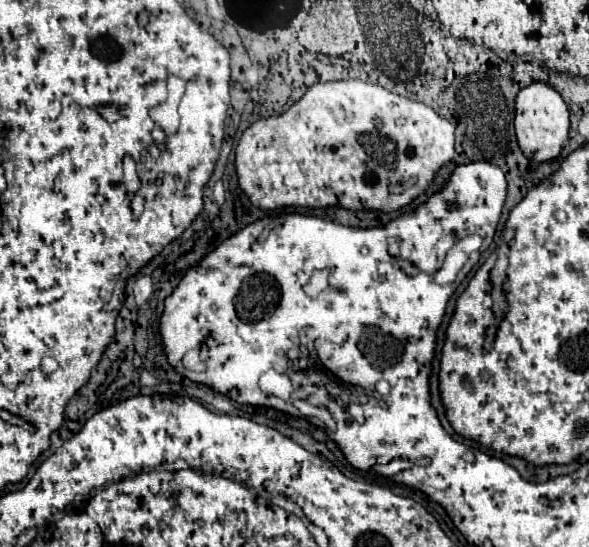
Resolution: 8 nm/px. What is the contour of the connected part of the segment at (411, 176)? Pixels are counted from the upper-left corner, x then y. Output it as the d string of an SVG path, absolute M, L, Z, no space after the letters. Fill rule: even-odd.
M341 80L341 82L319 82L311 90L305 92L305 96L295 102L287 112L281 116L269 116L259 118L253 122L241 136L237 148L235 148L235 168L241 190L247 194L253 206L263 210L275 210L275 208L287 208L287 206L307 206L307 208L327 208L327 206L341 206L347 210L375 210L375 212L395 212L403 206L411 204L419 194L423 194L429 184L433 182L435 174L453 160L453 140L455 140L455 126L441 116L433 112L433 108L415 102L411 98L393 94L377 84L361 82L361 80Z

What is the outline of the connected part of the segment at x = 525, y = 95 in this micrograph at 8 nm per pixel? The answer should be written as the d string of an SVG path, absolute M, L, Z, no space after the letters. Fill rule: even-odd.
M535 82L523 88L517 96L515 114L515 134L523 154L533 162L555 160L569 140L569 108L555 88Z

